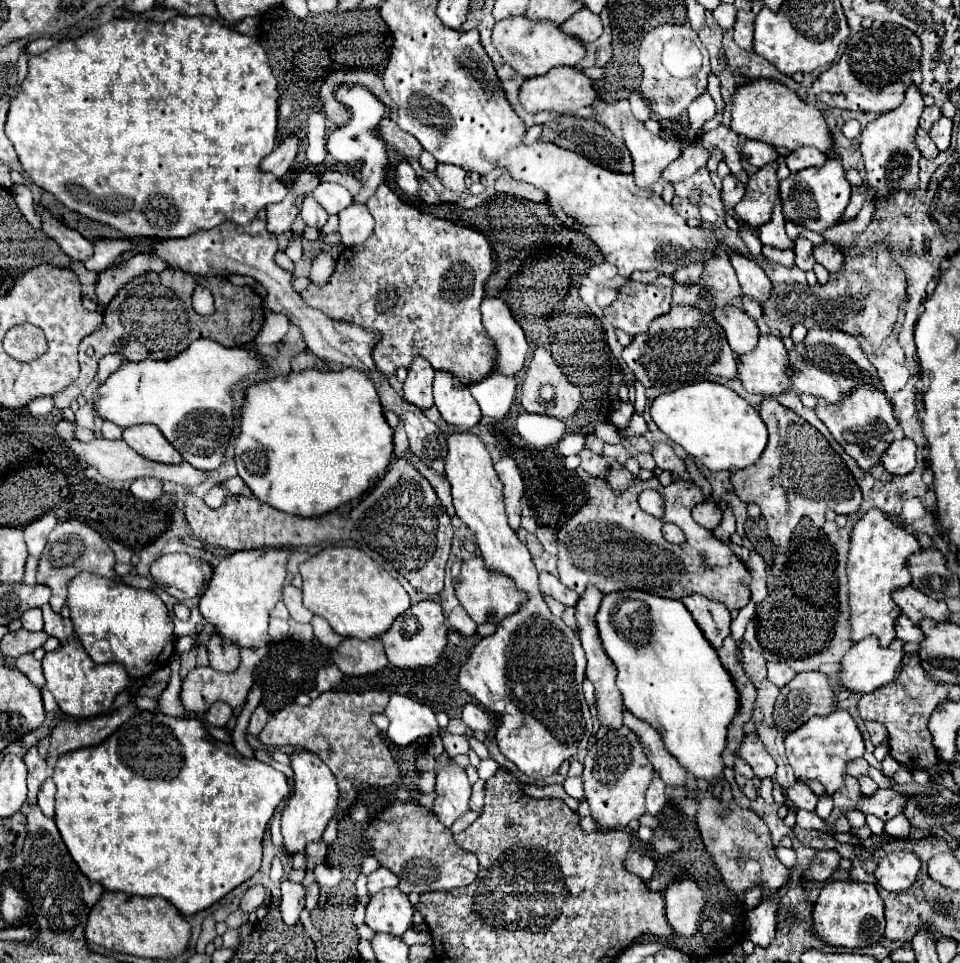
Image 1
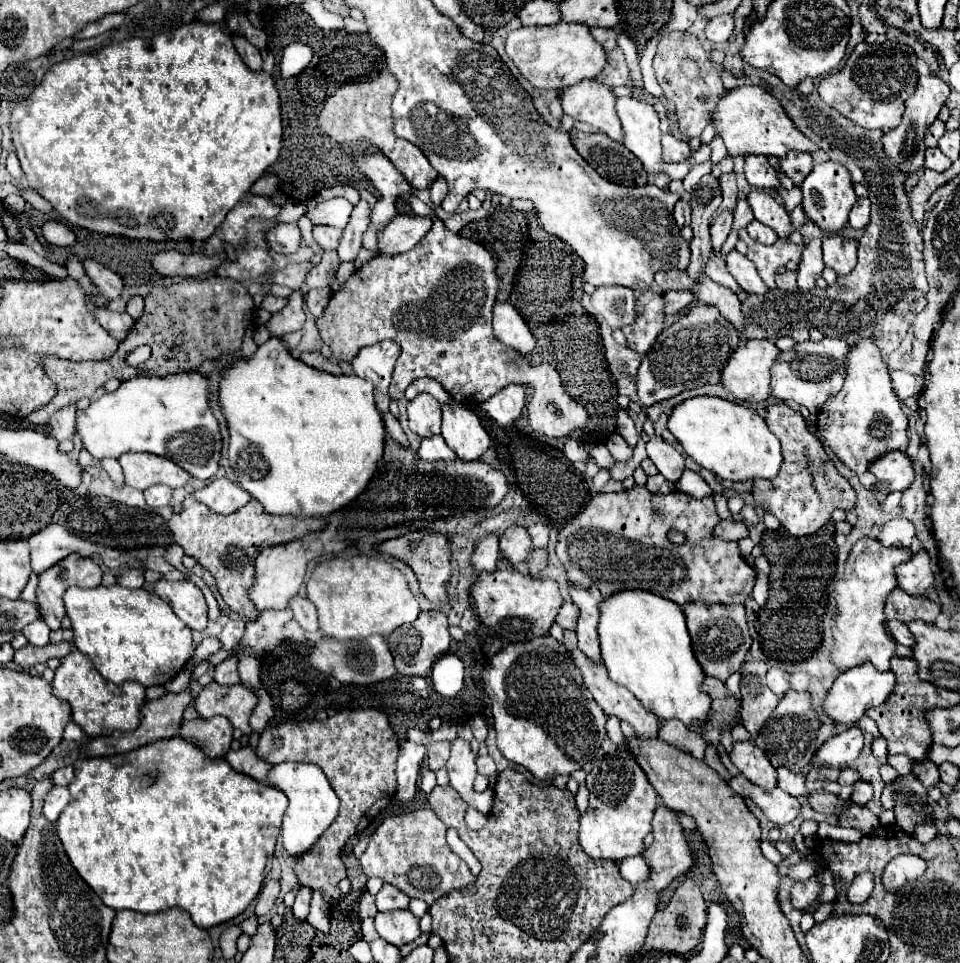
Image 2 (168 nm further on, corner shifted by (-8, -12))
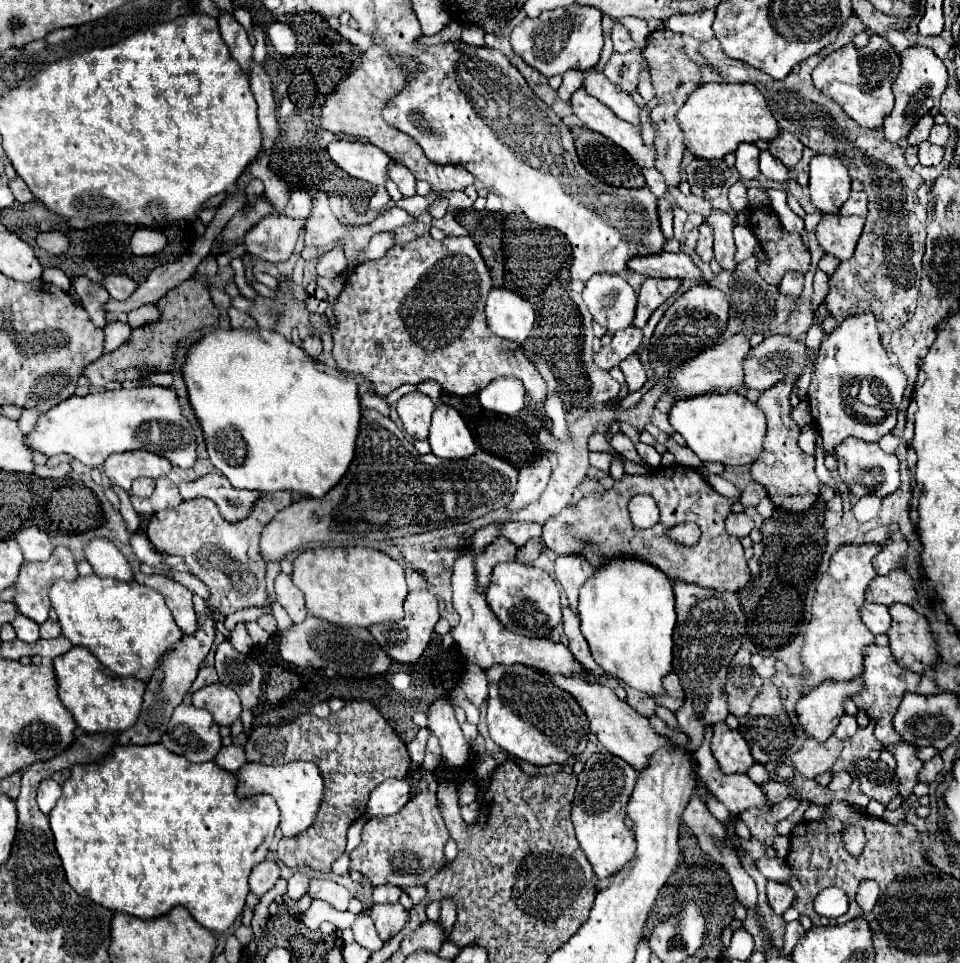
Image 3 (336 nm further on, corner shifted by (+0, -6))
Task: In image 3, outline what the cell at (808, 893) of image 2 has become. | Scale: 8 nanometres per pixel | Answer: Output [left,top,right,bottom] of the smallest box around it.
[766,881,794,915]

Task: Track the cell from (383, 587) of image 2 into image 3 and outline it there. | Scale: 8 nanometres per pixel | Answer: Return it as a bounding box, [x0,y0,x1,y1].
[292,547,408,627]

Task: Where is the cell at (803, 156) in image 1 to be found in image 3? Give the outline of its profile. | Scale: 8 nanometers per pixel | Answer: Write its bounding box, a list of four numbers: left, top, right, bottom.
[768,131,804,169]

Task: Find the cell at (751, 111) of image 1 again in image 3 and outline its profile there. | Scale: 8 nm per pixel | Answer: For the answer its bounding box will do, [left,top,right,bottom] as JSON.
[676,83,780,159]

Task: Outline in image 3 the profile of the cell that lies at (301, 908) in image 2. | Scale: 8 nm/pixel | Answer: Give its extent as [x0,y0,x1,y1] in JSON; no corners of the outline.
[288,873,308,901]

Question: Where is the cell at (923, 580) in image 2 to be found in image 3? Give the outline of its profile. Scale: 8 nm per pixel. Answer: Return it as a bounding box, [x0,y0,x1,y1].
[872,531,906,575]

